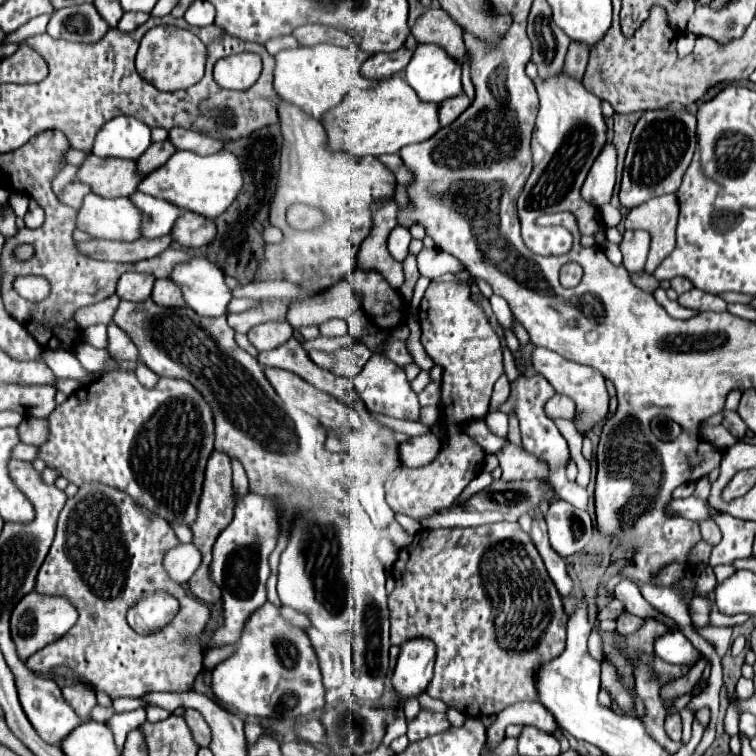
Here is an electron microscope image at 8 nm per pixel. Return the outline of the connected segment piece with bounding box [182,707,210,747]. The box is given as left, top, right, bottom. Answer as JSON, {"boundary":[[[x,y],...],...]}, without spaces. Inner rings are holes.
{"boundary":[[[186,707],[186,711],[184,711],[182,717],[184,717],[184,721],[188,723],[188,727],[190,727],[196,743],[198,743],[200,747],[206,747],[206,745],[210,743],[210,727],[206,725],[204,717],[202,717],[196,709],[190,709],[190,707]]]}

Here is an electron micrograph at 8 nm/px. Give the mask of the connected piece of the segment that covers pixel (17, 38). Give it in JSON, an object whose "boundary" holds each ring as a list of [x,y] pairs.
{"boundary":[[[40,15],[40,17],[30,19],[30,21],[28,21],[26,25],[22,25],[20,29],[8,33],[8,35],[4,37],[4,43],[2,43],[2,45],[6,45],[6,43],[22,43],[22,41],[26,41],[26,39],[32,37],[32,35],[44,33],[48,19],[50,19],[50,15]]]}

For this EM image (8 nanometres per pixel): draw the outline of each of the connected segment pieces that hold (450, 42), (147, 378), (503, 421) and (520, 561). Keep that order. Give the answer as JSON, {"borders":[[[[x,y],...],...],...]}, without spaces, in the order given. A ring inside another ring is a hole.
{"borders":[[[[426,9],[412,27],[418,43],[434,43],[444,47],[452,59],[464,63],[466,49],[462,41],[462,27],[452,21],[444,9]]],[[[138,365],[138,369],[136,369],[136,377],[140,379],[140,383],[142,383],[142,387],[156,387],[156,383],[158,383],[158,375],[156,373],[152,373],[146,365]]],[[[499,411],[488,414],[485,422],[489,429],[500,437],[506,437],[508,434],[509,418],[508,415]]],[[[492,523],[492,525],[484,525],[484,527],[454,527],[452,531],[424,531],[418,533],[412,541],[410,547],[406,547],[396,563],[394,563],[394,579],[396,579],[396,587],[388,597],[388,609],[390,609],[390,639],[392,643],[404,643],[410,641],[414,637],[424,637],[430,639],[436,645],[436,659],[434,665],[434,681],[428,685],[428,695],[442,699],[446,705],[458,709],[464,715],[472,715],[472,717],[488,717],[488,715],[496,715],[500,713],[504,707],[518,703],[521,701],[534,701],[538,699],[535,687],[535,671],[540,667],[540,663],[548,663],[552,659],[556,659],[564,647],[566,647],[566,623],[568,623],[568,615],[564,611],[560,593],[556,589],[556,585],[552,583],[552,579],[546,573],[546,567],[530,539],[528,533],[524,533],[520,529],[518,523]],[[420,535],[426,535],[424,543],[420,543]],[[540,625],[546,625],[544,633],[540,635]]]]}

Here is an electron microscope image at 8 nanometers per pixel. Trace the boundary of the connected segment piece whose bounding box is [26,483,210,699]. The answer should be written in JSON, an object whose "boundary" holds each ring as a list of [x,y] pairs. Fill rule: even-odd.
{"boundary":[[[84,483],[84,487],[80,487],[78,493],[66,501],[60,513],[56,539],[50,547],[46,561],[38,571],[34,587],[34,591],[40,595],[66,597],[76,607],[78,621],[66,635],[34,653],[26,661],[28,669],[32,669],[36,675],[52,677],[52,673],[58,667],[66,667],[74,671],[78,677],[86,679],[94,689],[106,693],[110,699],[142,697],[148,691],[190,691],[194,687],[196,677],[202,671],[204,657],[202,647],[190,641],[190,637],[200,635],[206,629],[210,609],[166,575],[162,557],[168,549],[176,545],[178,539],[170,523],[166,523],[166,519],[160,519],[150,511],[144,511],[144,507],[140,507],[140,503],[136,503],[130,495],[124,495],[124,491],[104,487],[102,483]],[[154,591],[164,591],[176,597],[180,603],[180,613],[174,617],[172,625],[160,631],[158,635],[138,635],[126,621],[128,607],[134,607],[144,595]]]}

